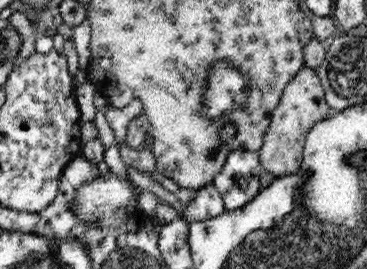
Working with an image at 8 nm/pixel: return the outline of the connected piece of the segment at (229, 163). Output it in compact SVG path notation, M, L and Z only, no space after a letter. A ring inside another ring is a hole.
M230 152L222 171L212 182L222 197L225 210L236 210L252 201L261 189L260 178L263 172L257 152Z

